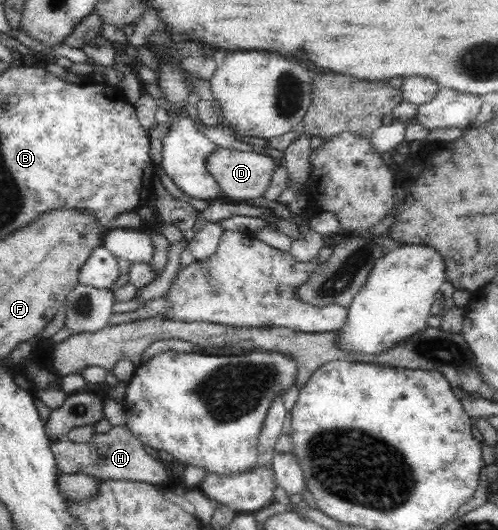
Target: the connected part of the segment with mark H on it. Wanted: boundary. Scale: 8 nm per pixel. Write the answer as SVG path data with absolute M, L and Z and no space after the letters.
M126 426L113 427L108 434L97 434L85 443L70 439L52 442L50 445L56 466L60 473L82 473L102 480L127 480L145 482L159 487L167 487L171 481L166 467L158 459L144 451L144 445L132 435Z

